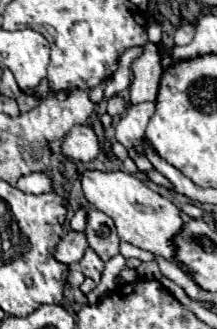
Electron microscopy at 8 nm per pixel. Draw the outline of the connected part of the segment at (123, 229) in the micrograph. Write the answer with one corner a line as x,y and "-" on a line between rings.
84,172
82,174
82,190
86,200
108,214
116,228
118,236
124,242
130,242
142,250
148,250
156,256
170,260
174,256
174,246
170,246
170,238
182,228
180,210
158,192
152,192
146,184
126,172

